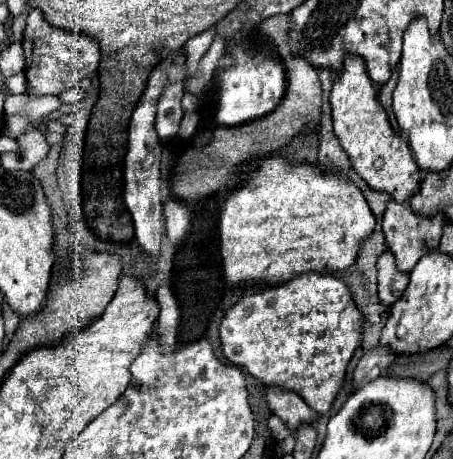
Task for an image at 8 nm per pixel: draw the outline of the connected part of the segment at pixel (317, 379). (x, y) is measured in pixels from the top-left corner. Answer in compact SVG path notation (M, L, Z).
M308 271L282 285L270 287L260 293L252 293L234 303L220 325L222 351L234 365L242 367L264 385L280 385L296 391L316 413L326 413L338 389L344 383L344 373L352 353L360 345L364 317L352 301L348 285L336 275L324 275Z

